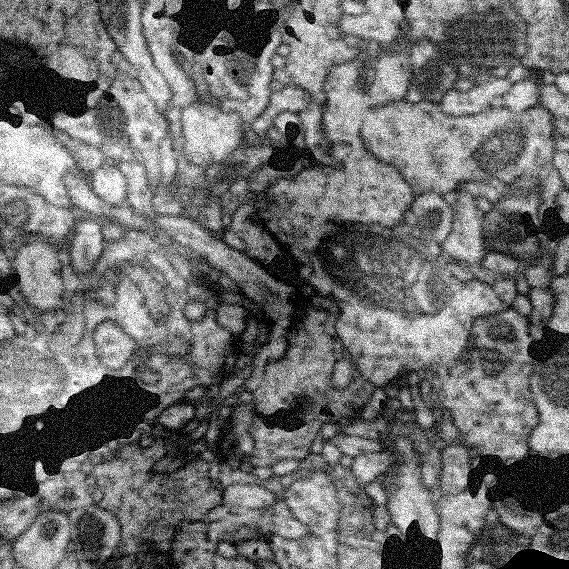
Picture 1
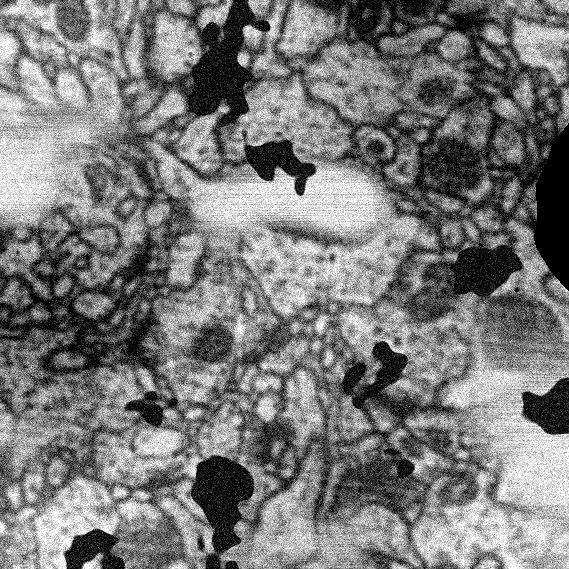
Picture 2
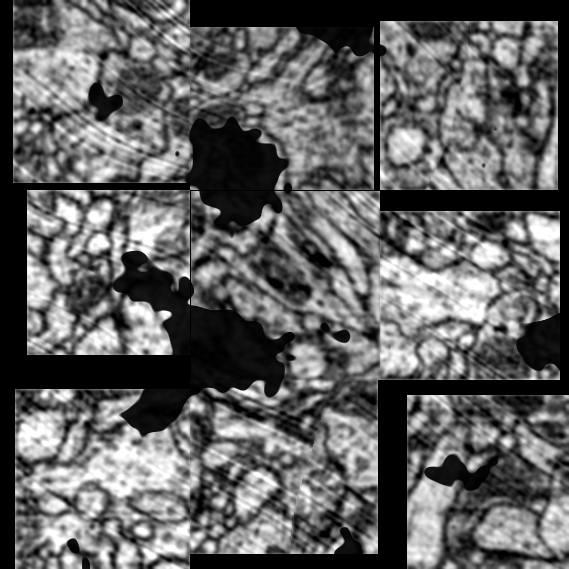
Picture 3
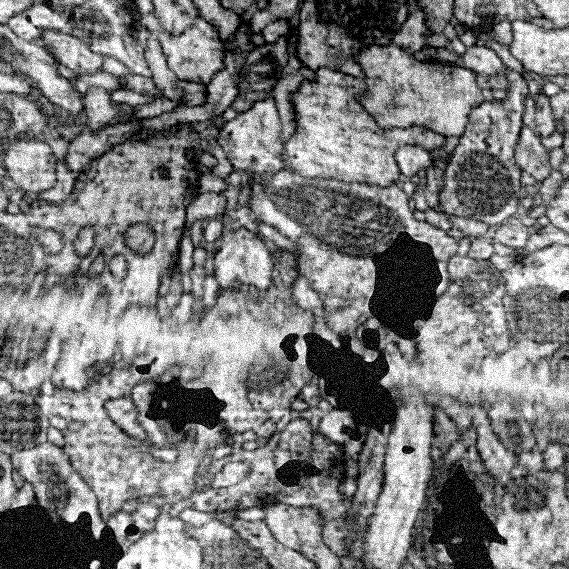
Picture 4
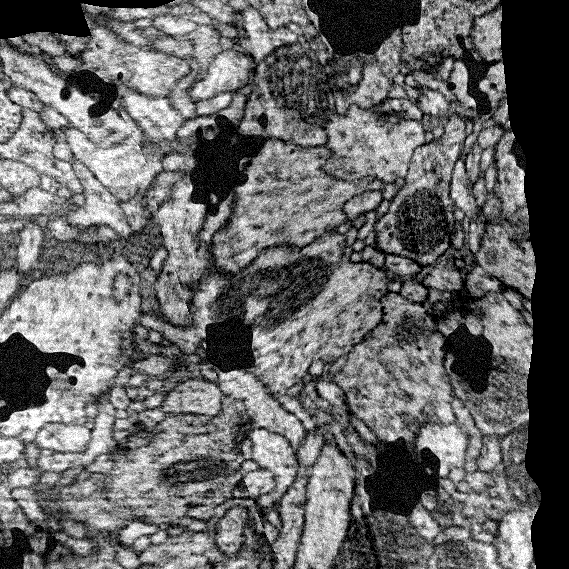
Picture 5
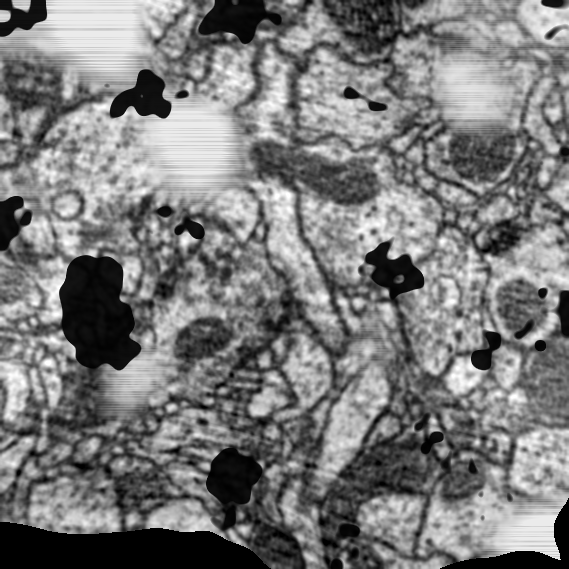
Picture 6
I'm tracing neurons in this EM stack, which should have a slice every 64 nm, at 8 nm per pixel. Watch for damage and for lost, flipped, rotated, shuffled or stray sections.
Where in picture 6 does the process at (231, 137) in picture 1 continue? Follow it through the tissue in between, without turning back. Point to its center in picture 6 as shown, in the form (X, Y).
(156, 1)

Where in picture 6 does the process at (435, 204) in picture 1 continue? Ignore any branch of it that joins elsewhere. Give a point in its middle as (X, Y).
(428, 117)

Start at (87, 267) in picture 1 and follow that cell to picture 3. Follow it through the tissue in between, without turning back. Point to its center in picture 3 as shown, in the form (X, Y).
(75, 441)

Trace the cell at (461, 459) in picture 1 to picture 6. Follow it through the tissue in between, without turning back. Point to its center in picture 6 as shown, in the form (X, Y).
(386, 428)

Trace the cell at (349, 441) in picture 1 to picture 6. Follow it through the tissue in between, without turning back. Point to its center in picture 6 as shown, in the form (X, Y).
(308, 366)

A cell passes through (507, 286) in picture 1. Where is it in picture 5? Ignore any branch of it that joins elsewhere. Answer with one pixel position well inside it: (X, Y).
(412, 291)

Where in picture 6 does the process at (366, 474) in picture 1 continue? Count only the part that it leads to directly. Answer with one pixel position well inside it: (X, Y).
(267, 400)

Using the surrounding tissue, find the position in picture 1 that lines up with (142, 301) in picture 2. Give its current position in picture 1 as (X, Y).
(224, 404)

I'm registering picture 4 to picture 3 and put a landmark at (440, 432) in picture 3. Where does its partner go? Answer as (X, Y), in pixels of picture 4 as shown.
(394, 428)

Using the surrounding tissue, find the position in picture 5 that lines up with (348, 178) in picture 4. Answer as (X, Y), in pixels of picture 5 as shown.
(276, 246)

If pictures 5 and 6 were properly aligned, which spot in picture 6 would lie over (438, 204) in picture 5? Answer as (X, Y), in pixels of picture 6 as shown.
(504, 133)

